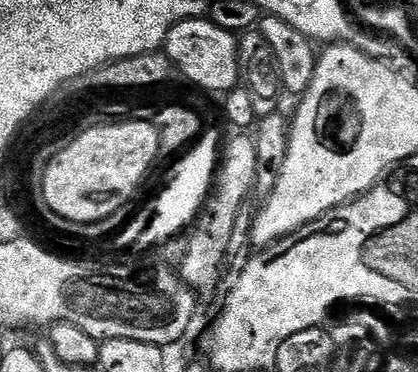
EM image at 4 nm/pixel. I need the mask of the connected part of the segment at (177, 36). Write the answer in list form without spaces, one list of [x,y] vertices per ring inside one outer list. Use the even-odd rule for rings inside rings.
[[[209,18],[185,20],[172,26],[164,51],[184,79],[191,80],[196,87],[206,92],[227,94],[240,84],[238,42],[239,37],[235,33],[220,30],[220,26],[216,26]]]

